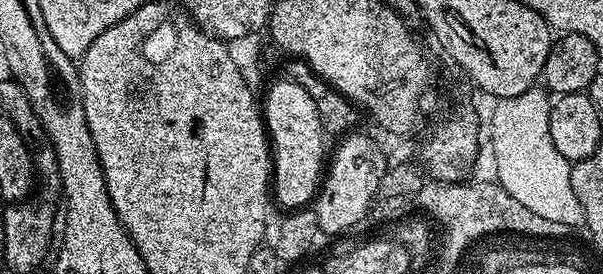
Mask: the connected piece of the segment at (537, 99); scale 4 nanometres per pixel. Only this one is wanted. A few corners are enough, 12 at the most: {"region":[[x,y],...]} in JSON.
{"region":[[503,98],[490,118],[498,185],[583,225],[572,163],[552,144],[552,98]]}

